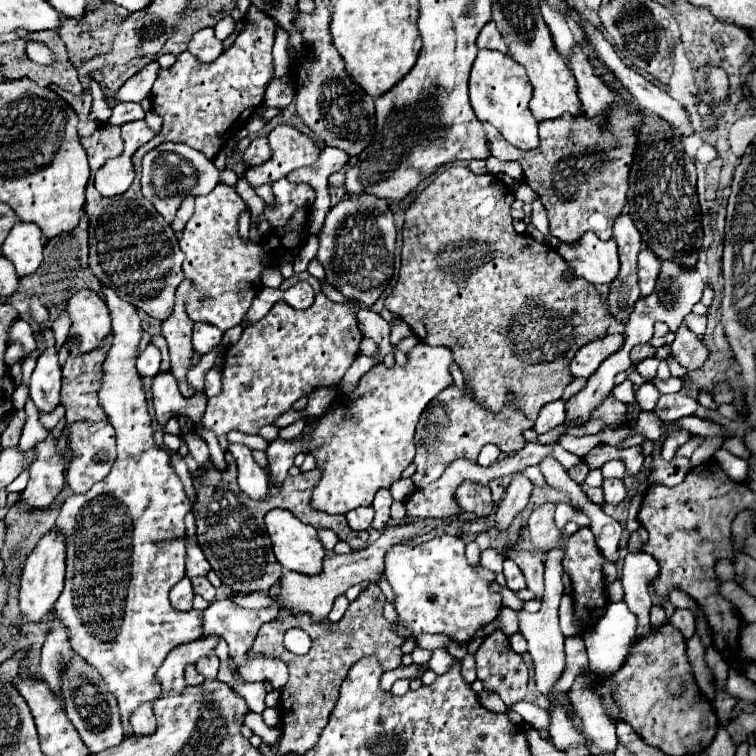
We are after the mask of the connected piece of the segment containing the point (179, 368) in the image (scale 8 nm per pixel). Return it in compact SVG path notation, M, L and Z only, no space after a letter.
M183 280L181 286L177 288L175 294L175 310L173 314L161 324L161 332L169 344L169 356L171 356L171 374L177 378L179 390L185 398L191 398L195 390L187 382L187 372L191 368L191 356L193 356L193 346L191 346L191 332L193 332L193 322L189 320L183 300L187 294L193 292L191 280Z

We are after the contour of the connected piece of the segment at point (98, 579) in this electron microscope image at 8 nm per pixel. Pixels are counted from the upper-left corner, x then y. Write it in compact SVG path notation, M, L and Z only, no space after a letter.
M101 284L101 294L107 302L107 308L109 308L109 314L111 314L111 320L113 320L113 342L111 342L111 348L107 352L107 358L105 358L105 364L103 364L103 378L101 378L101 390L99 390L99 404L101 408L105 410L109 422L113 424L115 432L117 432L117 450L119 450L119 456L107 476L107 480L101 480L97 482L87 494L73 494L69 498L65 498L65 502L61 504L61 510L59 510L59 516L57 516L57 530L67 538L67 576L65 576L65 590L63 594L59 596L59 600L55 602L55 614L59 616L59 620L65 624L65 628L69 630L69 640L71 640L71 648L83 656L91 666L95 666L99 670L99 674L103 676L103 680L107 682L109 690L117 696L119 700L119 710L121 710L121 722L123 722L123 728L125 728L125 738L133 736L131 732L131 724L129 724L129 714L133 712L135 706L143 704L143 702L149 702L149 700L155 700L159 694L161 694L161 688L159 688L159 680L155 680L155 672L159 670L161 662L165 660L165 656L179 644L183 642L189 642L189 640L197 640L203 636L203 628L201 628L202 612L199 610L191 609L189 612L181 612L177 608L171 606L169 602L169 592L171 588L185 576L185 524L183 524L183 518L185 514L191 510L191 500L189 496L185 494L185 488L181 484L181 478L177 476L177 472L173 470L171 466L171 458L165 450L157 448L155 440L153 440L153 428L151 428L151 416L147 412L147 398L145 398L145 390L143 390L143 378L139 378L139 372L135 368L135 360L139 356L139 342L141 342L141 334L143 334L143 328L141 328L141 320L137 316L137 308L133 304L127 304L123 302L111 288L107 288L105 284Z

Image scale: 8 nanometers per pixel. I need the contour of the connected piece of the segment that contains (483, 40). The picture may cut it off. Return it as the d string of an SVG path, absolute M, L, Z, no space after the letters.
M493 20L487 22L485 28L481 30L481 34L477 38L477 48L491 48L491 50L499 50L499 52L507 54L507 46L505 46L505 42L503 42Z

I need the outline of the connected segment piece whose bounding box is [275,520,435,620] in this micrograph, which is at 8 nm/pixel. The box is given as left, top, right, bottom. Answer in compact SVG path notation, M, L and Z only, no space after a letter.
M409 520L407 524L397 524L397 526L389 526L383 530L383 536L379 540L375 540L373 544L367 544L365 548L359 548L351 554L345 556L333 556L333 558L325 558L323 566L325 570L317 576L305 576L299 572L285 572L281 578L281 592L275 596L279 608L289 608L293 612L307 612L311 614L313 620L321 620L325 618L337 596L345 594L351 586L361 584L361 582L379 582L383 578L383 560L385 554L401 542L413 540L417 536L429 534L431 530L435 530L435 524L425 524L419 520Z

